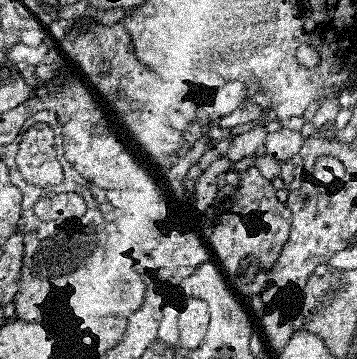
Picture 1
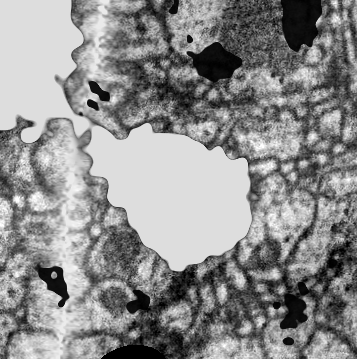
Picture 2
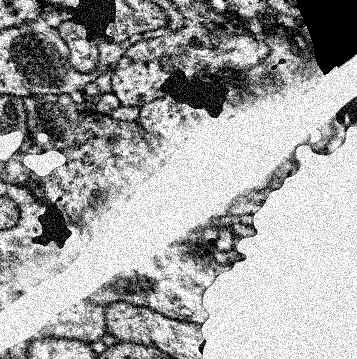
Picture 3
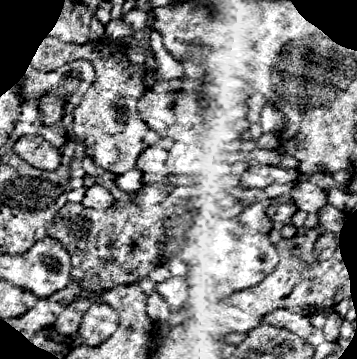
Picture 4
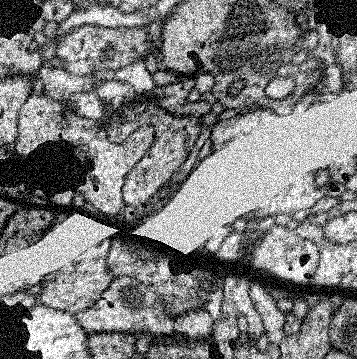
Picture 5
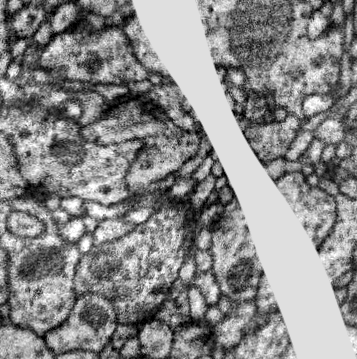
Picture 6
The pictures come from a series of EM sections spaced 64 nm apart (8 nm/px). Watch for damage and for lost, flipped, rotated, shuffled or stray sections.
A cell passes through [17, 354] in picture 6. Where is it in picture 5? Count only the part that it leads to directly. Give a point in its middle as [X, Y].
[60, 348]

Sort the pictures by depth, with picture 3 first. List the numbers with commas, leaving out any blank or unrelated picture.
3, 1, 4, 6, 2, 5

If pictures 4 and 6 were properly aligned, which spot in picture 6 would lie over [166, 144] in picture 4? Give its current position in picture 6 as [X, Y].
[138, 150]

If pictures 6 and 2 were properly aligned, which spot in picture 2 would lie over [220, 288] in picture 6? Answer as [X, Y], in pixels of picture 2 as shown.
[242, 269]

